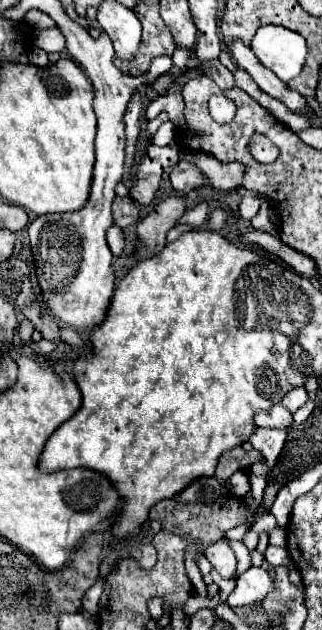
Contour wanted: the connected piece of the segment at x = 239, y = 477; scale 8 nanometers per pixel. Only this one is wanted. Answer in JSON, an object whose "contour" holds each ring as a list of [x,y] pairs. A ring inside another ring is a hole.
{"contour":[[[236,472],[228,482],[234,482],[236,496],[246,496],[250,492],[250,478],[246,472]]]}

